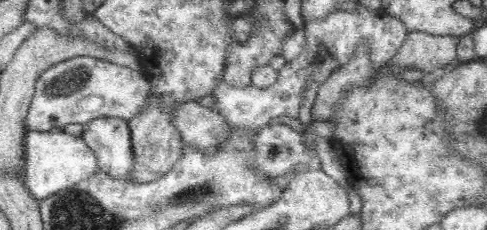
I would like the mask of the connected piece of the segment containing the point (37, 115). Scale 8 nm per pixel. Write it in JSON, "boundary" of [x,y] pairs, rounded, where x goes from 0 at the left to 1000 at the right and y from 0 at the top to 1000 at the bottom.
{"boundary":[[[158,243],[117,274],[86,317],[53,517],[53,570],[103,570],[144,535],[175,539],[189,517],[234,509],[259,530],[285,500],[306,448],[308,361],[296,322],[263,291],[187,243]]]}

